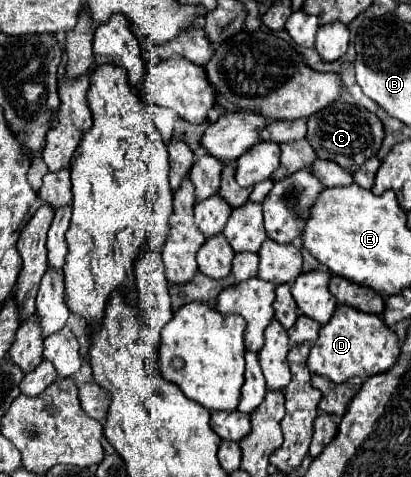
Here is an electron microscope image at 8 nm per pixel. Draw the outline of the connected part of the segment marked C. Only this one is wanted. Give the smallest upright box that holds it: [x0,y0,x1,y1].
[307,101,383,189]

